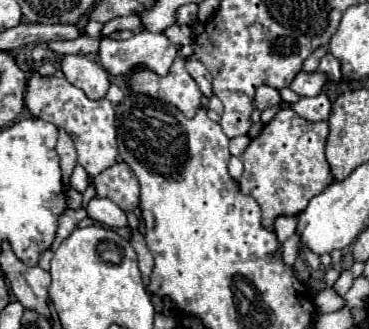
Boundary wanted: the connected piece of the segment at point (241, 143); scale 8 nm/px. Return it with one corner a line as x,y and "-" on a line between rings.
237,136
237,138
233,138
233,140
231,140
231,146
229,146
231,154
233,154
233,156
241,156
243,150
249,146
249,142
251,142
249,136

